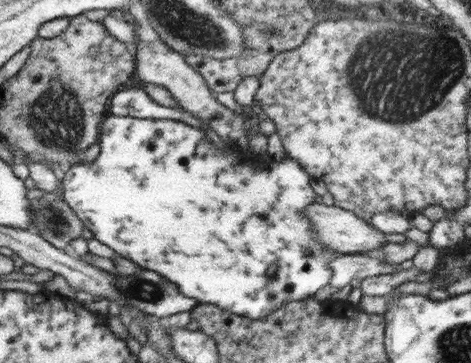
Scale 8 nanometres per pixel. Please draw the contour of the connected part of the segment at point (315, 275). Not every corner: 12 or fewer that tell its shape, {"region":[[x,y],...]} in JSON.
{"region":[[107,116],[63,199],[101,243],[252,320],[337,256],[289,158]]}

